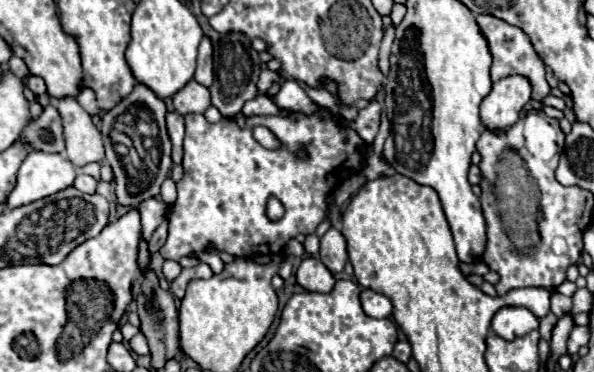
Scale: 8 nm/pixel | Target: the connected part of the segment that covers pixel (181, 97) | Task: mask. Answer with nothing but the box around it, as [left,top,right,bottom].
[172,80,210,114]

